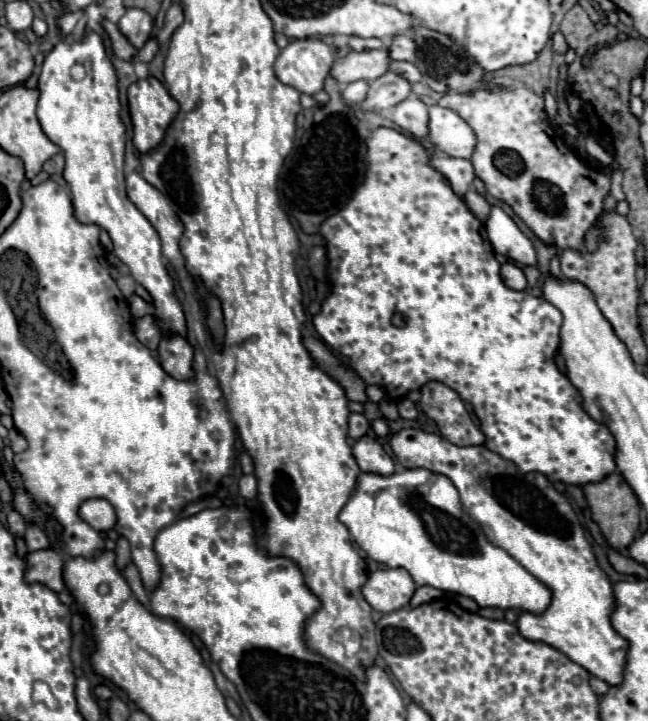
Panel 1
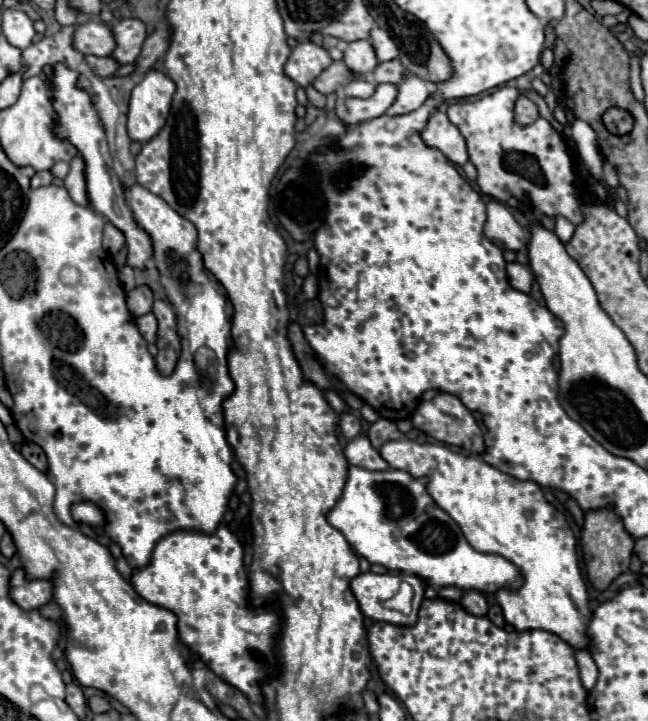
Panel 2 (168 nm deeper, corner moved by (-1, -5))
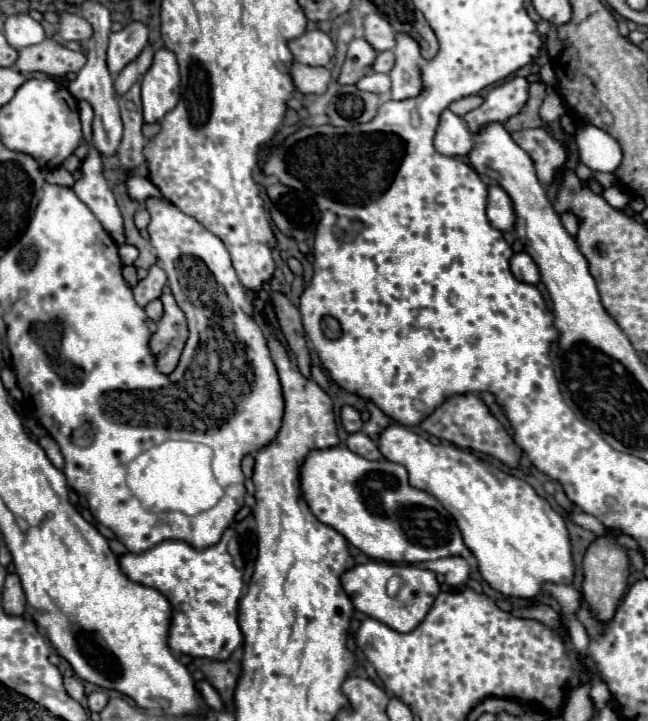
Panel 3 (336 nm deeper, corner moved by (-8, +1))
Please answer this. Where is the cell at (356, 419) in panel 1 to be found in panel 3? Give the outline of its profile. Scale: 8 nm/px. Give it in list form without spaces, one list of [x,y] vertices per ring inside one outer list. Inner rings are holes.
[[[351,406],[341,408],[341,424],[347,432],[359,432],[363,428],[363,420],[361,420],[359,412]]]

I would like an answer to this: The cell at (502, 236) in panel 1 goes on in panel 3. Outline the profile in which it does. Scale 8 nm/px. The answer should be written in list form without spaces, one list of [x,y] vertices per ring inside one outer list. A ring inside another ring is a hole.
[[[489,184],[487,192],[489,192],[489,196],[487,196],[487,220],[489,220],[489,224],[501,232],[513,230],[515,214],[513,214],[513,206],[511,206],[507,192],[497,184]]]

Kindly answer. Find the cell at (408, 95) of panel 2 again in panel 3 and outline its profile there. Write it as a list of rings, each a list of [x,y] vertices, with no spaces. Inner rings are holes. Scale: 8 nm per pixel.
[[[397,32],[393,54],[395,54],[395,68],[389,72],[391,98],[405,100],[417,96],[421,92],[419,44],[415,44],[411,36],[403,36],[403,32]]]

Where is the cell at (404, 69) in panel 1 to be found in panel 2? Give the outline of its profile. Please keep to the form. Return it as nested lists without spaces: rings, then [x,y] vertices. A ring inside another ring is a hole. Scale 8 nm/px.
[[[390,60],[390,62],[380,62],[376,70],[372,72],[372,80],[382,84],[400,84],[400,78],[404,78],[404,66],[400,66],[400,60]]]

